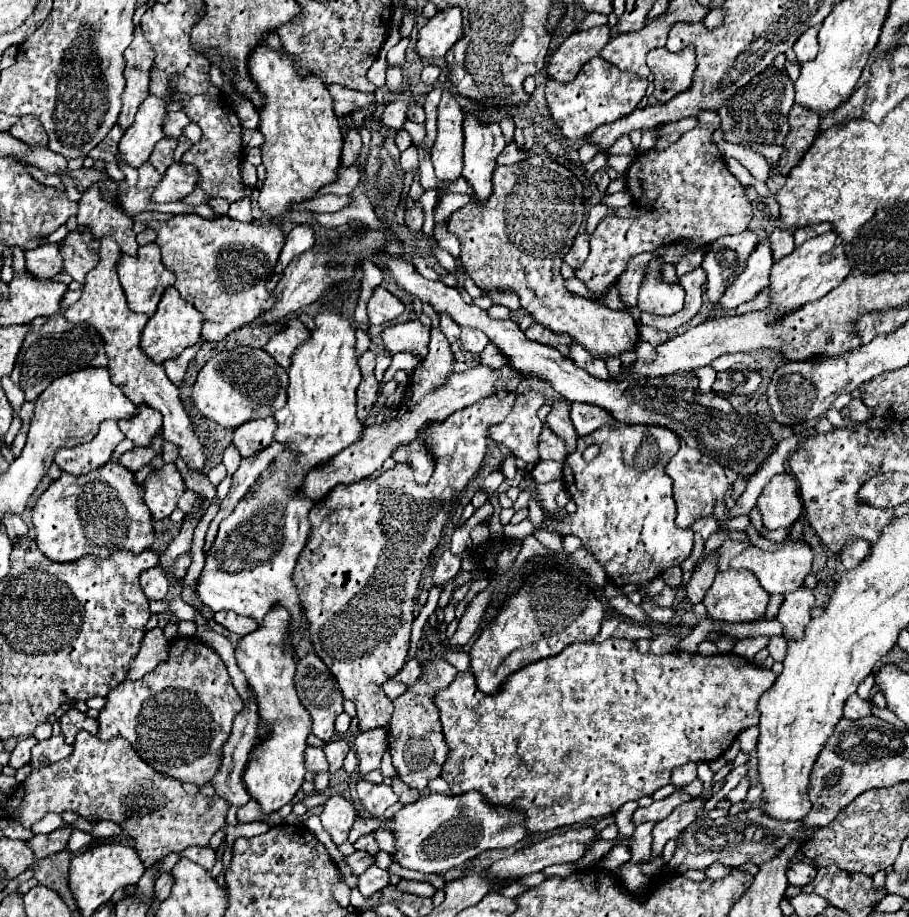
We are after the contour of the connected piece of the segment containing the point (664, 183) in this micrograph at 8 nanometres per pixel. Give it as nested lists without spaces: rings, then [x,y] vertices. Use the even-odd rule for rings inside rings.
[[[712,111],[698,113],[698,125],[684,133],[668,149],[650,149],[638,153],[628,169],[626,187],[636,205],[650,207],[650,215],[638,219],[606,217],[590,235],[590,255],[582,267],[576,269],[576,277],[590,287],[596,295],[602,295],[610,283],[614,283],[626,269],[630,257],[654,251],[664,243],[690,241],[692,249],[708,245],[722,235],[740,233],[748,229],[752,219],[752,203],[748,201],[740,181],[726,169],[724,157],[712,143],[714,129],[720,127],[720,119]]]

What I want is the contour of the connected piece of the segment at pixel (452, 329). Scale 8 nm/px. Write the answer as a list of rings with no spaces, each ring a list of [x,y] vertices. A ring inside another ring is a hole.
[[[440,315],[440,331],[446,335],[446,339],[450,343],[458,343],[460,341],[460,327],[446,315]]]

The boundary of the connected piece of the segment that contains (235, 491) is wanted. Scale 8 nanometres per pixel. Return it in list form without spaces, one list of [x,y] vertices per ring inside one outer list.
[[[270,443],[270,447],[266,447],[266,451],[258,451],[258,455],[252,455],[250,459],[242,459],[240,467],[236,469],[234,477],[232,477],[232,487],[230,487],[230,493],[224,497],[224,501],[220,503],[220,511],[216,513],[216,517],[212,519],[210,527],[208,527],[208,533],[206,533],[206,547],[204,551],[210,549],[210,543],[214,541],[216,537],[216,531],[218,531],[218,525],[222,519],[226,519],[234,507],[238,505],[238,501],[244,497],[246,489],[260,477],[262,471],[266,471],[266,467],[270,467],[270,463],[282,453],[282,443]]]

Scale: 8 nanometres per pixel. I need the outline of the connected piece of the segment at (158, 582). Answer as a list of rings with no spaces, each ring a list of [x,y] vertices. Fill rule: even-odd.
[[[160,565],[152,567],[152,569],[146,569],[142,575],[140,575],[140,585],[142,585],[142,591],[148,599],[164,599],[166,597],[166,591],[168,591],[168,579],[162,571]]]

